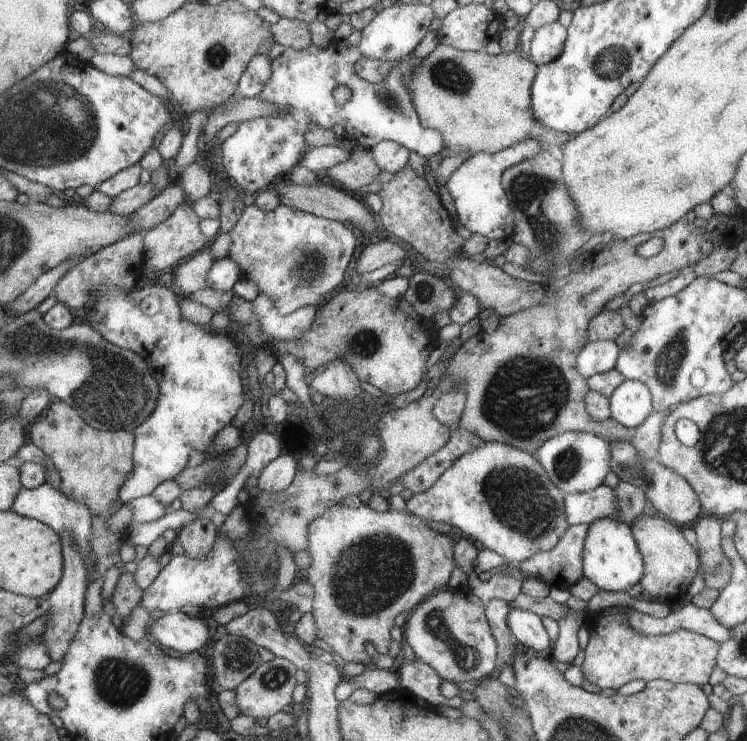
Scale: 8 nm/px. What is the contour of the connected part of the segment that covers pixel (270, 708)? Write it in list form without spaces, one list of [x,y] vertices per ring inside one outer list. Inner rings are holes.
[[[274,657],[269,662],[261,662],[256,670],[236,688],[237,704],[240,714],[254,718],[270,718],[292,702],[292,690],[296,688],[296,667],[288,659]]]

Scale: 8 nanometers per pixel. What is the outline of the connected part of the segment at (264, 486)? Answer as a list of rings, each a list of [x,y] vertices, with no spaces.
[[[280,455],[257,476],[257,487],[267,493],[284,492],[300,473],[299,462],[290,455]]]

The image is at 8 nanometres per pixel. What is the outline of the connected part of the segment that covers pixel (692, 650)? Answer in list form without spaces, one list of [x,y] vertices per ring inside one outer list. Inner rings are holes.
[[[616,605],[604,611],[605,613],[597,621],[592,622],[594,618],[591,617],[586,620],[590,637],[585,649],[584,662],[580,668],[590,684],[596,684],[602,689],[608,688],[610,690],[612,688],[612,690],[617,691],[624,684],[628,684],[628,682],[637,678],[642,678],[646,682],[660,679],[673,683],[692,683],[699,687],[708,683],[709,676],[712,674],[714,666],[717,665],[721,643],[686,629],[658,636],[643,635],[629,625],[629,614],[625,611],[625,608],[626,610],[634,610],[634,608]]]

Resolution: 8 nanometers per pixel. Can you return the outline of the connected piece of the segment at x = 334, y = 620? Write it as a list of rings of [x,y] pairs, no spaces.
[[[342,505],[330,507],[328,513],[310,526],[308,553],[312,564],[306,574],[315,592],[311,613],[317,624],[317,638],[330,644],[333,652],[345,662],[358,662],[369,668],[370,651],[387,654],[394,618],[400,612],[413,611],[437,590],[448,587],[450,574],[456,567],[454,546],[457,541],[434,531],[427,522],[407,509],[376,512],[368,505],[358,509]]]

